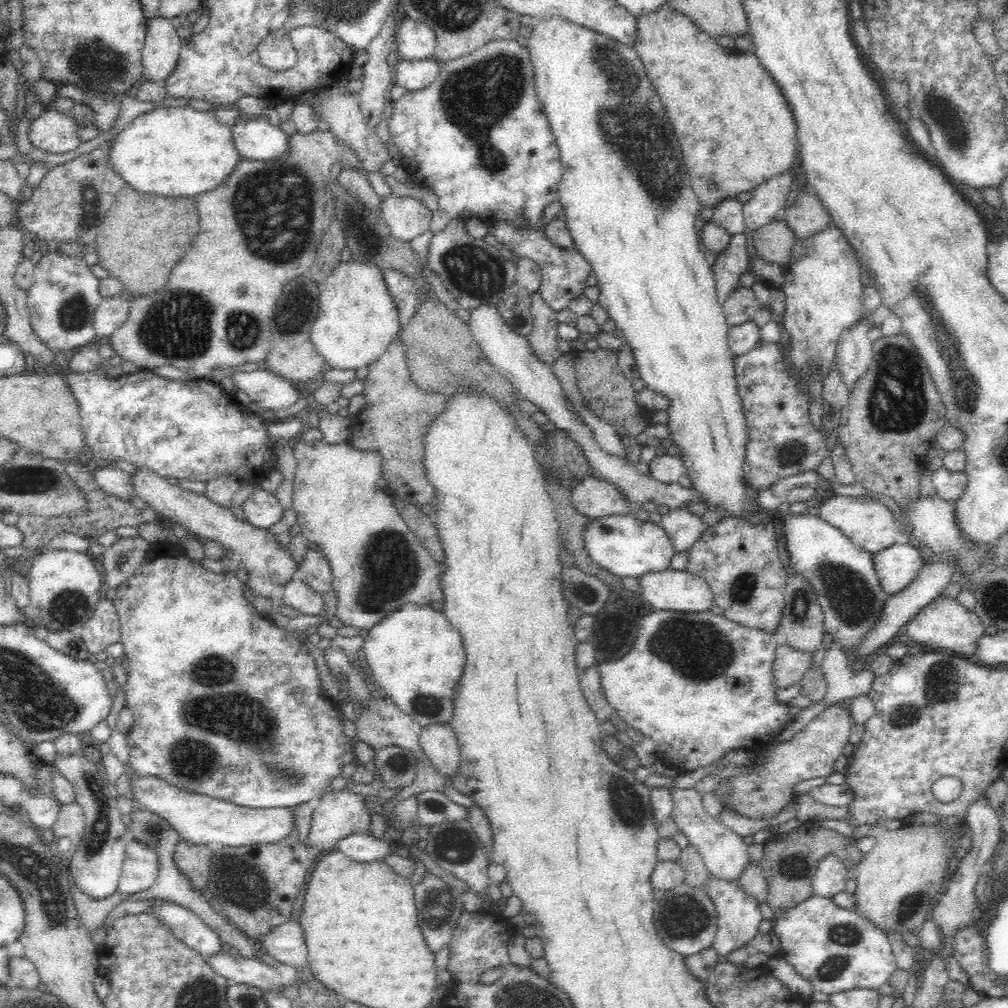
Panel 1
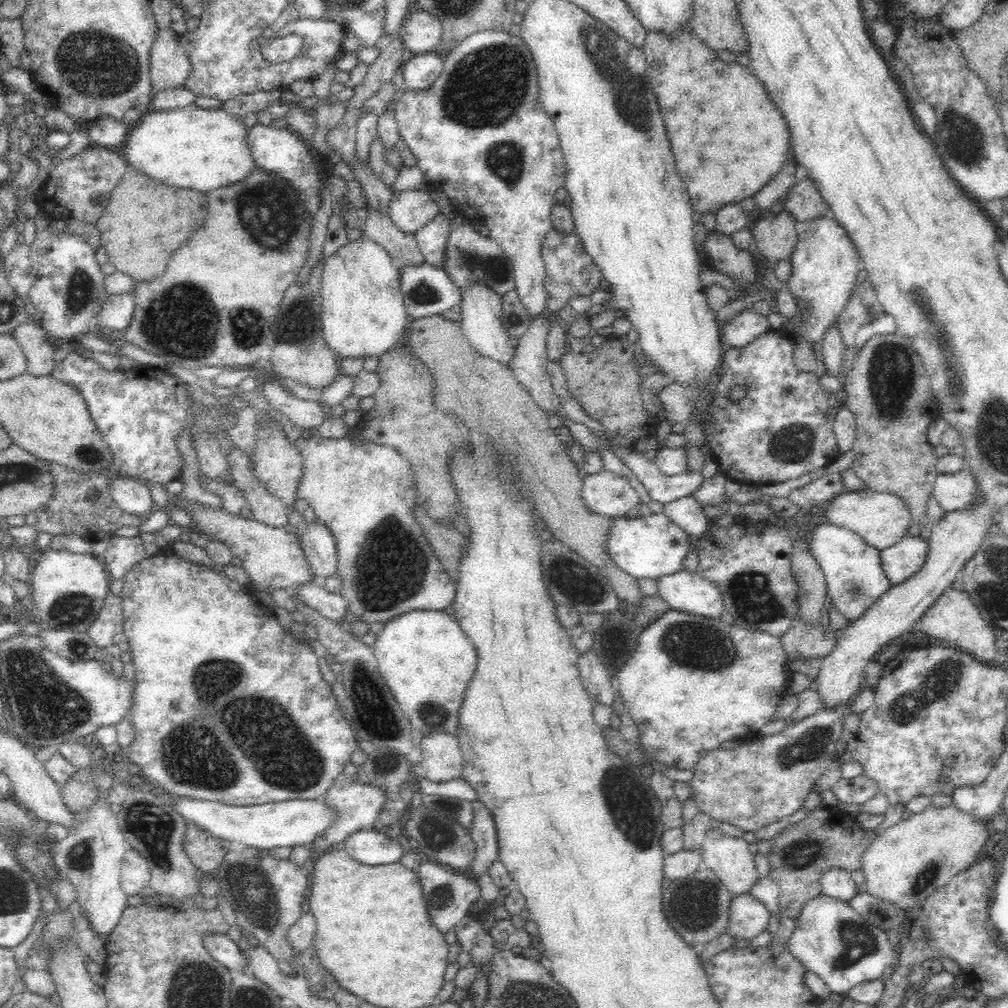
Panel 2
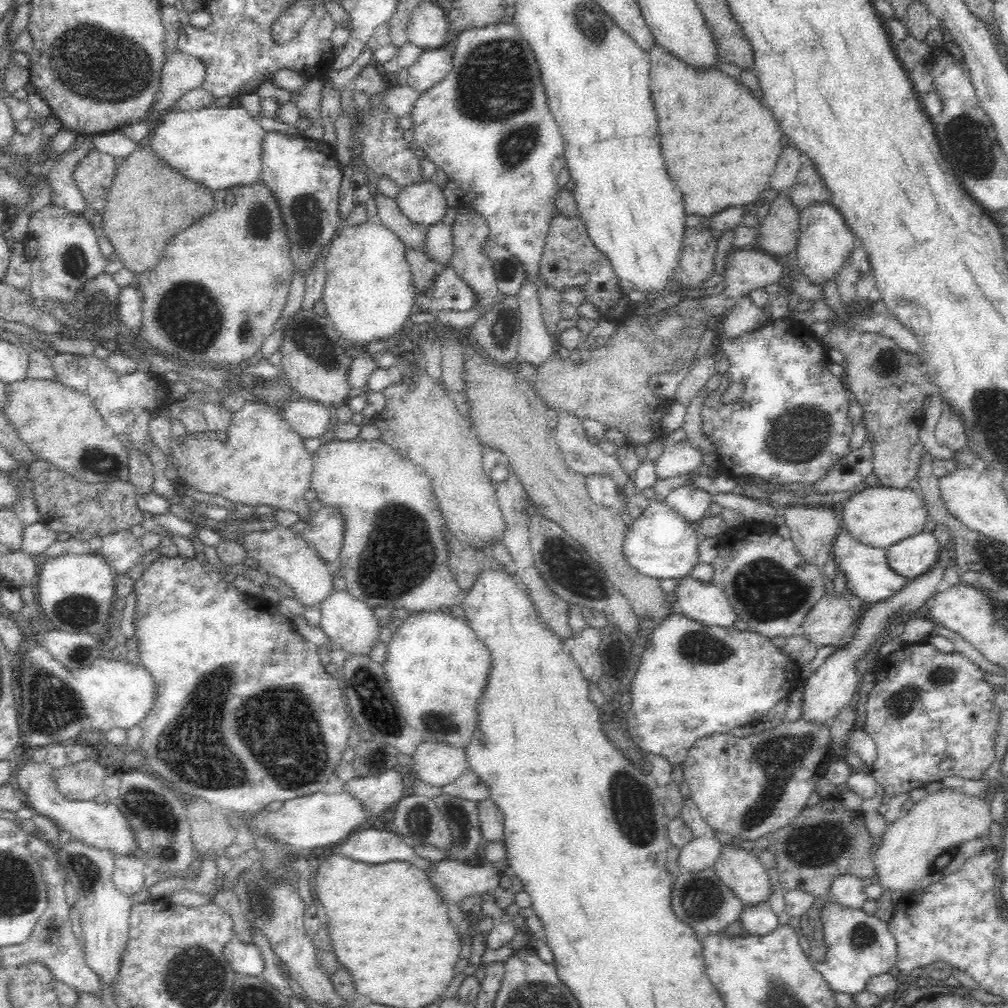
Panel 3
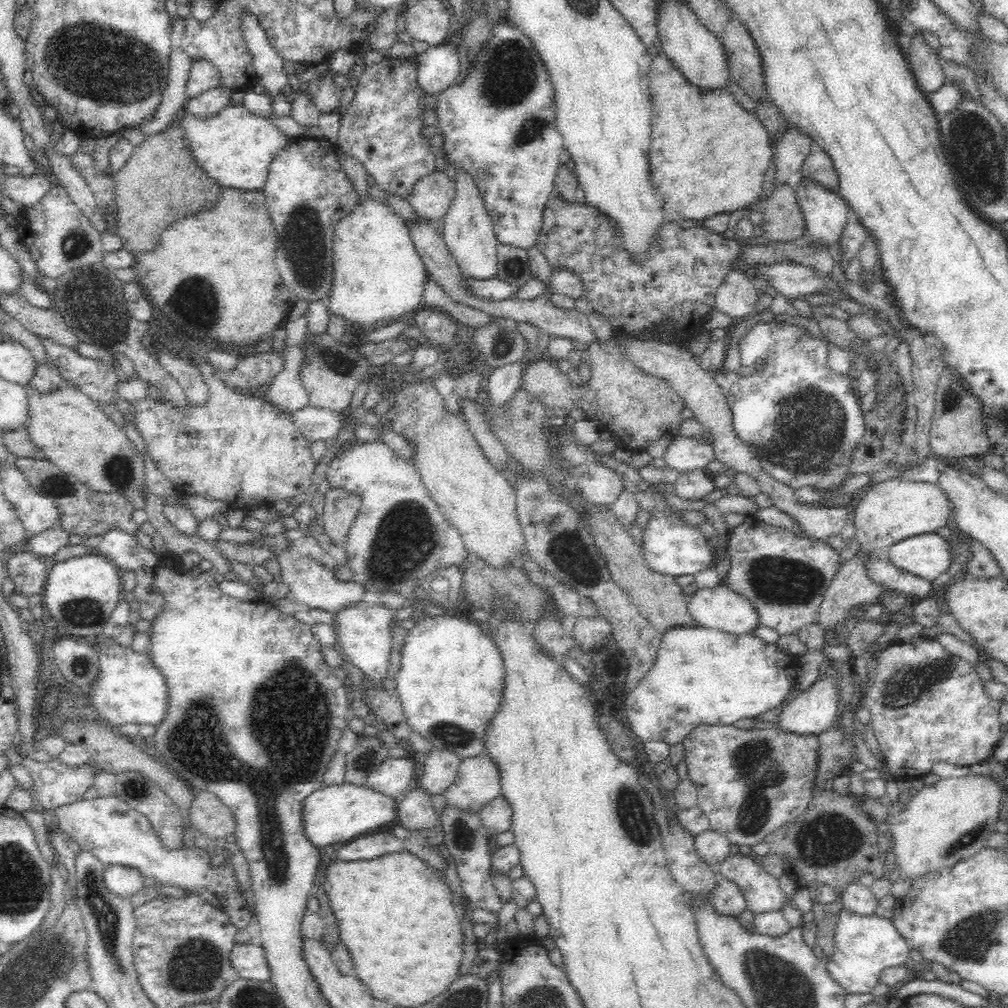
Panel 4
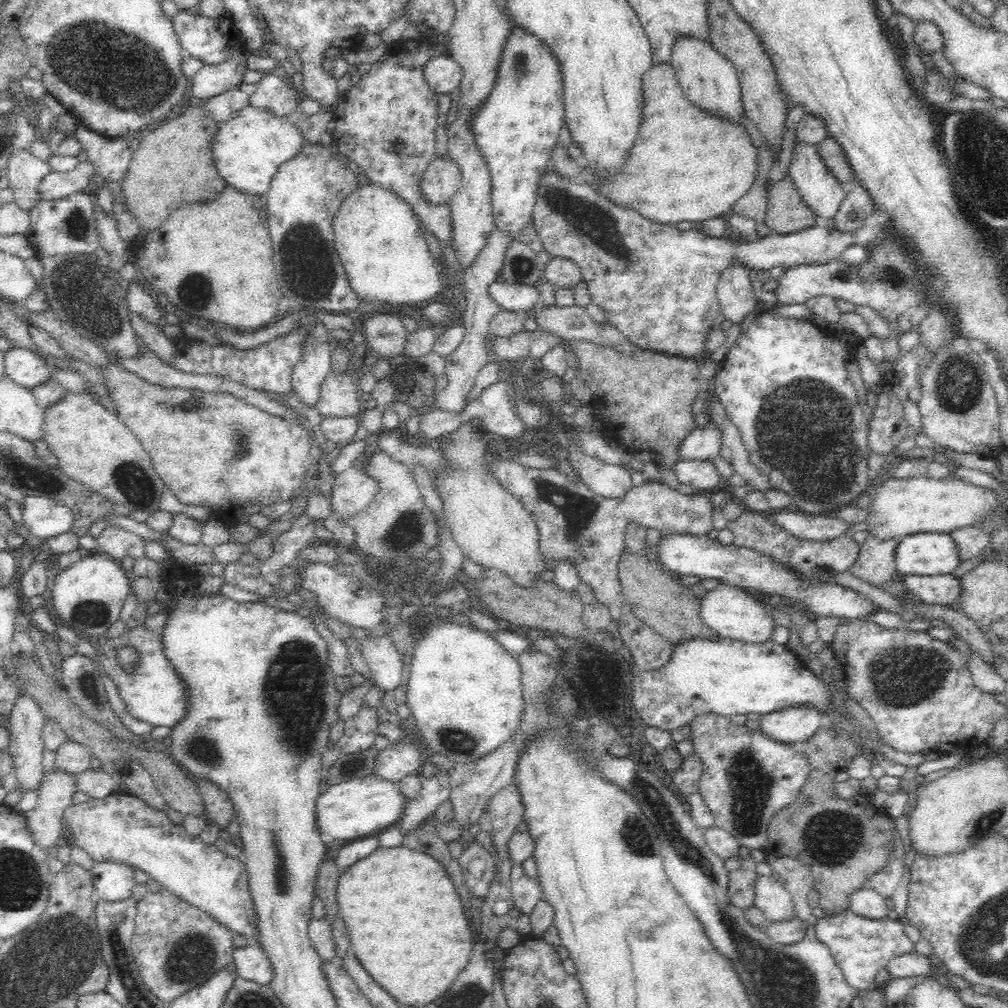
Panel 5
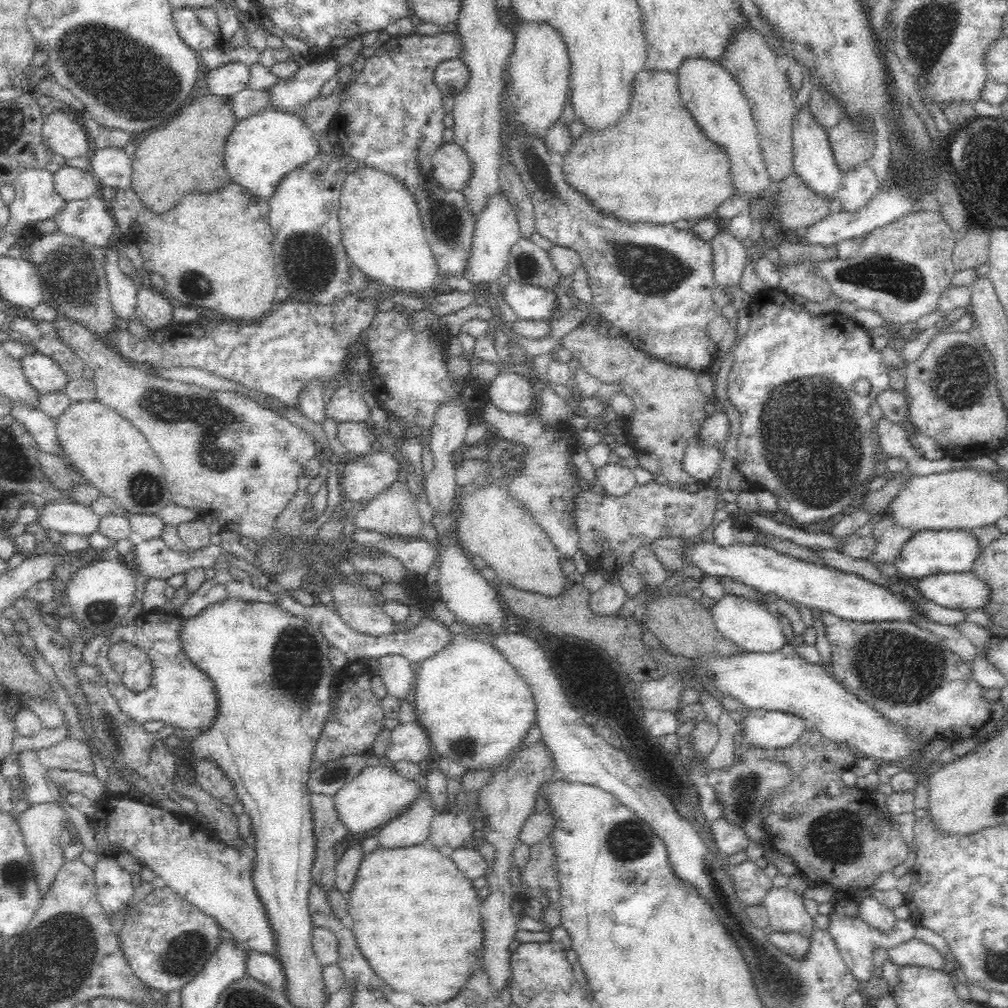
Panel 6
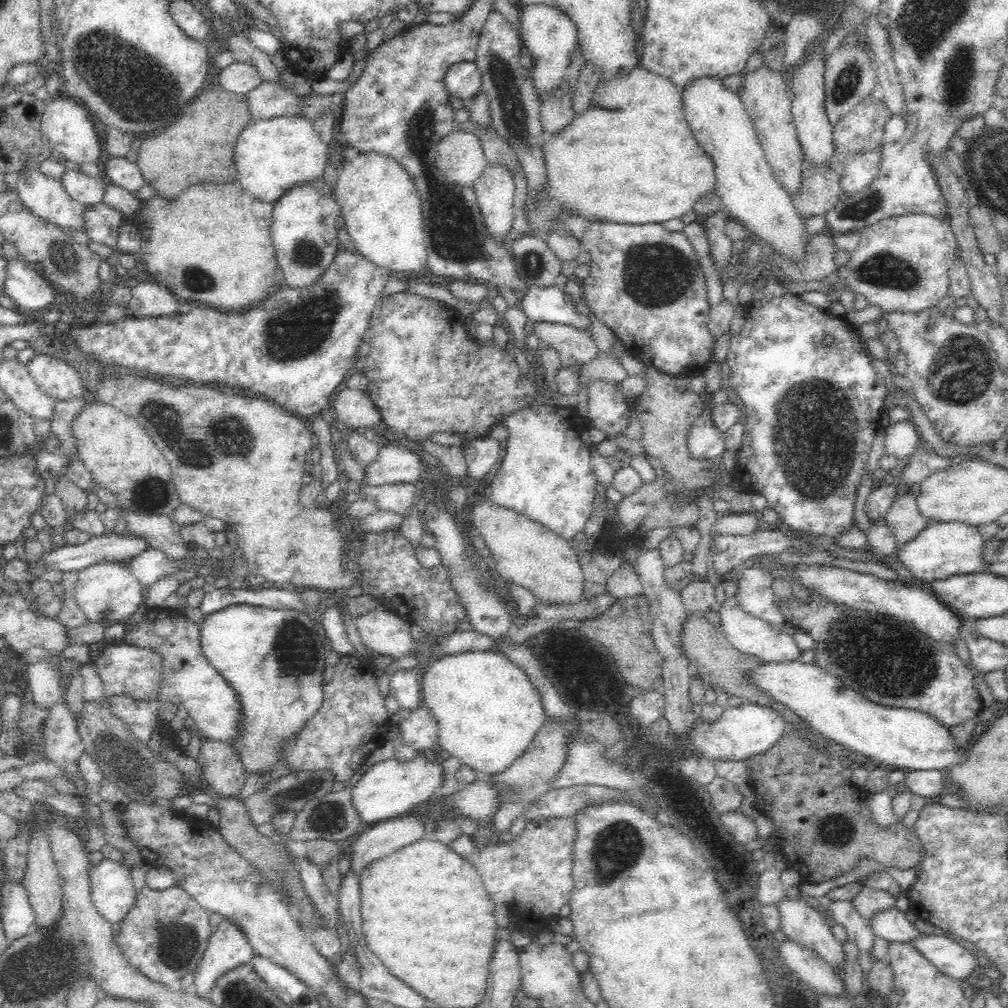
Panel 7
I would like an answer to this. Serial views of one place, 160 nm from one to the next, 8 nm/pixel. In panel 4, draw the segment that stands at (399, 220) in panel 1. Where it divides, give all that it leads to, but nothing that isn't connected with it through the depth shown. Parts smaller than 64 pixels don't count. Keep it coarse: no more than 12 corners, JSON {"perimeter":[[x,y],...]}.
{"perimeter":[[444,170],[420,178],[406,200],[438,223],[455,196]]}

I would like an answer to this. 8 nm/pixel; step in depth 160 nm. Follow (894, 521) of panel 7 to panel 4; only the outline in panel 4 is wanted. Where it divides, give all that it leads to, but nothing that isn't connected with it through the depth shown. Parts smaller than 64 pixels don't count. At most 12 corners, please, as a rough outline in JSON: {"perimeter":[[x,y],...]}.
{"perimeter":[[862,551],[842,564],[823,596],[816,621],[828,633],[855,606],[885,595]]}

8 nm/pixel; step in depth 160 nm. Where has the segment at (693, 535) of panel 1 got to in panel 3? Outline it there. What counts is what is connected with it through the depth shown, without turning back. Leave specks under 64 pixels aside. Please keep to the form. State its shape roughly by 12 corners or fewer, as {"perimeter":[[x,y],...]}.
{"perimeter":[[695,484],[672,488],[665,503],[688,522],[708,514],[713,494]]}

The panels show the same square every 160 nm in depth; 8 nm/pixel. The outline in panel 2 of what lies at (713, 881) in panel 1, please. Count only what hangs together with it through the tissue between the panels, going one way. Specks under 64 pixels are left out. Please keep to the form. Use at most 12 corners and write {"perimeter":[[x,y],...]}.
{"perimeter":[[750,893],[733,896],[728,928],[752,939],[771,912]]}

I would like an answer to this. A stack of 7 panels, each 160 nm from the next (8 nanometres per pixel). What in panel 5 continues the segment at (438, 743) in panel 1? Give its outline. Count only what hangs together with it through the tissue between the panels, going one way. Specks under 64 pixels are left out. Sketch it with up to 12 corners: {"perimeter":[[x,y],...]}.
{"perimeter":[[448,775],[421,778],[394,828],[416,833],[451,794]]}

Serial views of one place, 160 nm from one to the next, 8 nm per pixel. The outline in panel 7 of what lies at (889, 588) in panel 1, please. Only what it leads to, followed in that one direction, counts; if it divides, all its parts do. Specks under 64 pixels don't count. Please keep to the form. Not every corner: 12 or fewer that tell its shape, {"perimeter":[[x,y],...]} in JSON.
{"perimeter":[[932,521],[896,555],[914,578],[984,573],[976,525]]}

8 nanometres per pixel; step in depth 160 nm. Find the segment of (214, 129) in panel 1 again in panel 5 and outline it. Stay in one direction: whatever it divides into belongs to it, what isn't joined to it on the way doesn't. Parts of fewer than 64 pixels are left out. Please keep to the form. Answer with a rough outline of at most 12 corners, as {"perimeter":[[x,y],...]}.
{"perimeter":[[250,105],[220,121],[228,185],[266,195],[305,143],[293,118]]}

